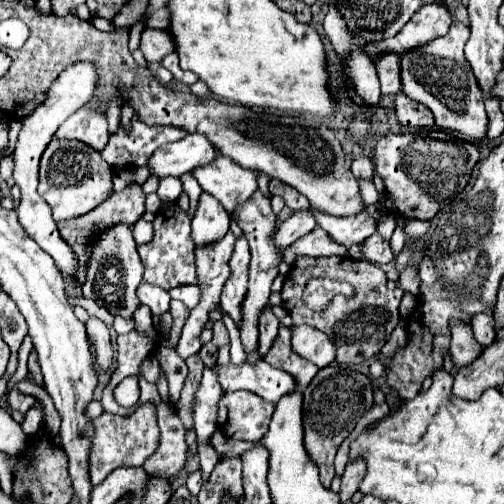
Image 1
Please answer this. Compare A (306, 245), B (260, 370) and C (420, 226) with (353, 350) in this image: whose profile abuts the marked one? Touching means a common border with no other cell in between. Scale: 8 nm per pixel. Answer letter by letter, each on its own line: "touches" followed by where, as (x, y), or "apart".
A: touches (317, 256)
B: apart
C: apart

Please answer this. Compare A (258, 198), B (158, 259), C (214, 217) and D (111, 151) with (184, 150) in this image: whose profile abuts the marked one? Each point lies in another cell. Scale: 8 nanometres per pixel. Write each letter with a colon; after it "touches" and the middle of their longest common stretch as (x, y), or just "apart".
A: apart
B: apart
C: apart
D: touches (162, 145)

